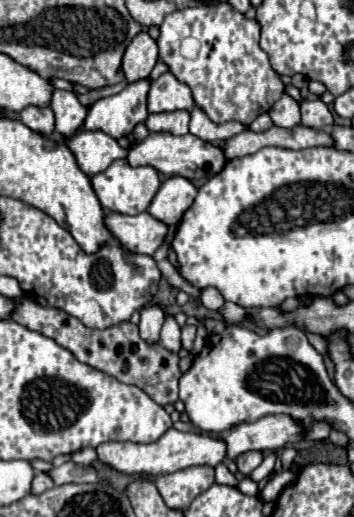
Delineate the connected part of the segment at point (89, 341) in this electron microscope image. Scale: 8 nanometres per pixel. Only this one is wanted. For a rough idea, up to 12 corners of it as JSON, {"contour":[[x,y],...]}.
{"contour":[[26,297],[16,323],[78,361],[178,399],[178,355],[146,343],[138,325],[100,331]]}

